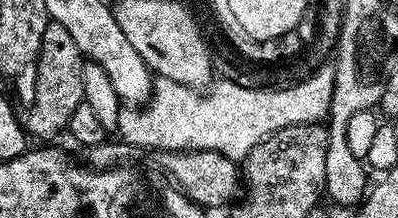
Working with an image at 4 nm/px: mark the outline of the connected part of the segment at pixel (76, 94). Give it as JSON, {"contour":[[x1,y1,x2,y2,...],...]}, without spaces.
{"contour":[[53,22,47,24,46,33,42,39,42,49,38,51,36,75,32,81,34,105,31,106,30,113,24,116,24,128,31,137,54,136,67,127,73,111,83,102,83,63,84,57,76,46,72,34,68,34,64,26]]}

